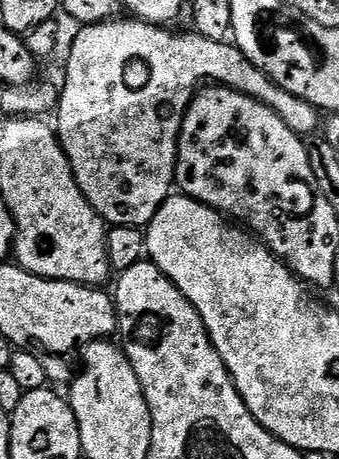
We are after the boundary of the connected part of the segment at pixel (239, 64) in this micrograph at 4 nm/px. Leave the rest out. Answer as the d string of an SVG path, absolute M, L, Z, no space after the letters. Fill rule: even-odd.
M115 18L106 21L104 24L88 24L77 29L78 33L75 34L74 41L70 44L70 57L66 60L66 85L64 83L61 85L58 107L56 109L56 117L58 116L58 124L56 123L58 141L62 143L64 154L70 159L74 181L80 186L84 198L88 198L88 202L98 211L99 216L106 221L107 225L132 226L133 228L145 229L147 225L149 225L150 219L156 214L156 210L160 210L162 203L170 199L172 189L176 184L174 171L176 170L176 162L178 161L178 133L172 130L172 128L170 132L170 119L172 119L173 116L175 116L175 118L185 116L188 106L194 101L194 97L203 82L213 82L215 85L225 86L237 92L242 92L246 96L256 98L261 104L273 110L284 122L284 126L288 126L288 130L299 134L314 134L319 131L319 109L308 103L304 98L296 98L296 94L288 94L288 90L284 90L276 82L272 82L272 78L268 78L268 74L264 74L260 71L260 69L238 49L237 44L225 40L212 42L212 38L199 36L198 33L193 30L187 30L187 32L170 32L174 30L161 24L146 24L143 20L137 18L122 19L123 18Z

